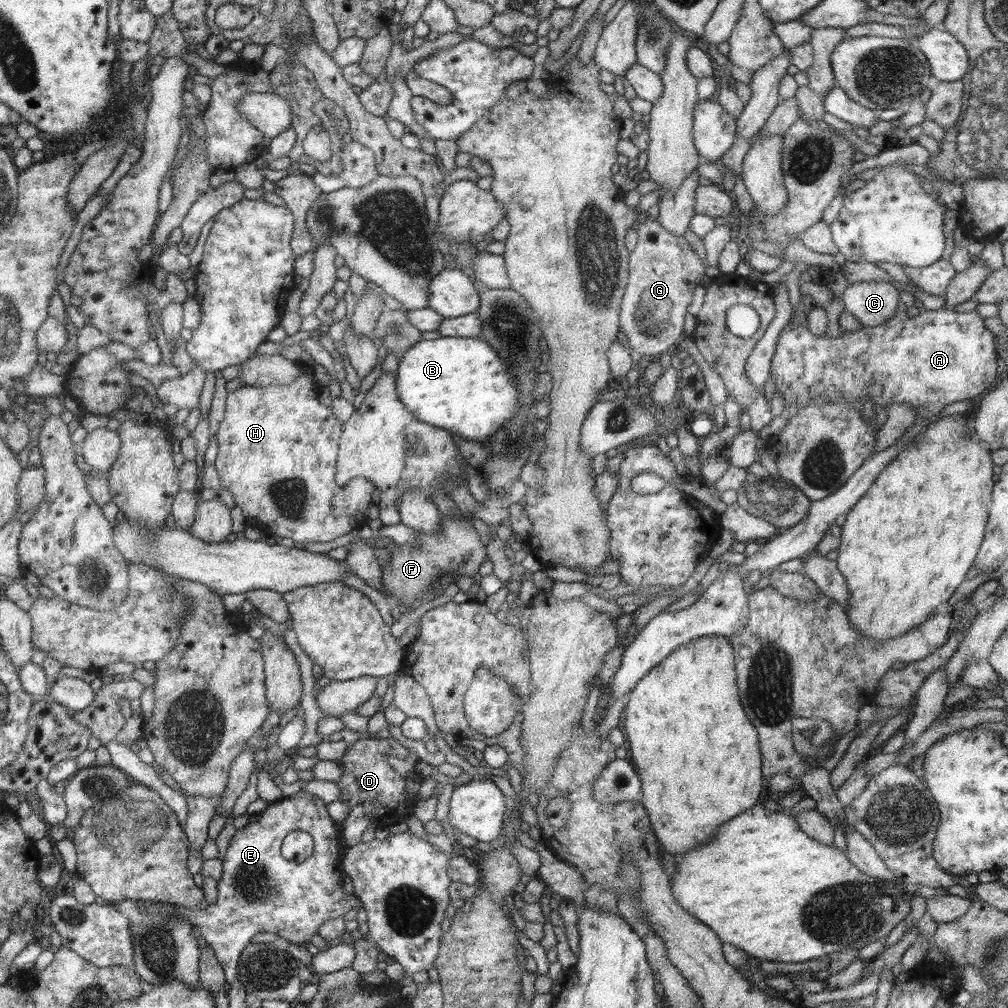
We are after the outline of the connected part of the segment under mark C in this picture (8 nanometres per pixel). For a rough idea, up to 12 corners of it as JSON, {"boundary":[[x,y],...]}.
{"boundary":[[855,282],[845,310],[860,325],[878,327],[898,313],[890,282]]}

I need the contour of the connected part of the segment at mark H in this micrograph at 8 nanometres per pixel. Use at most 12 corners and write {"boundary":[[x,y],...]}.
{"boundary":[[312,368],[229,391],[221,485],[248,526],[310,547],[377,490],[335,481],[344,422]]}

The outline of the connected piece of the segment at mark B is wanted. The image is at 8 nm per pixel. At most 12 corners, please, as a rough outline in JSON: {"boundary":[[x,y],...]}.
{"boundary":[[481,338],[420,340],[399,401],[454,438],[486,440],[519,388]]}

